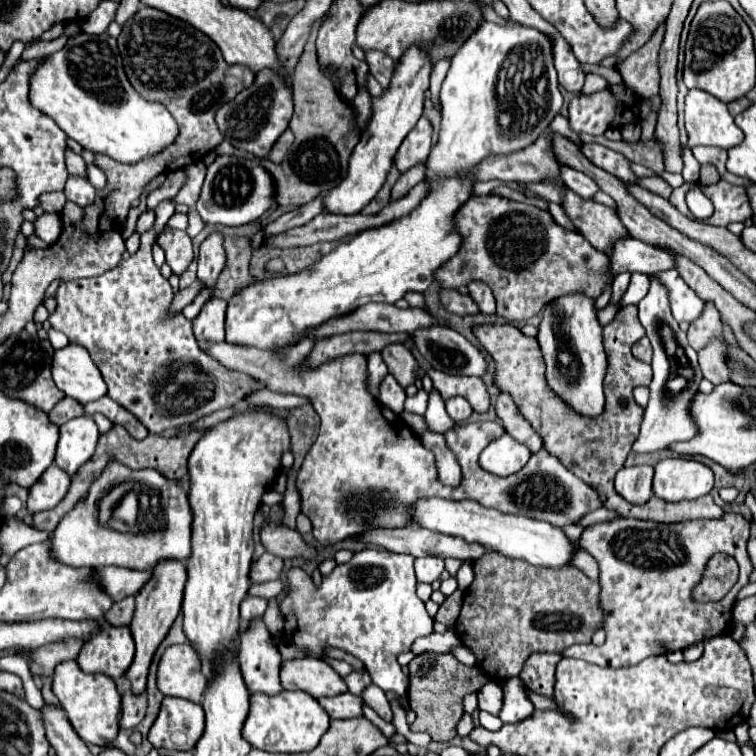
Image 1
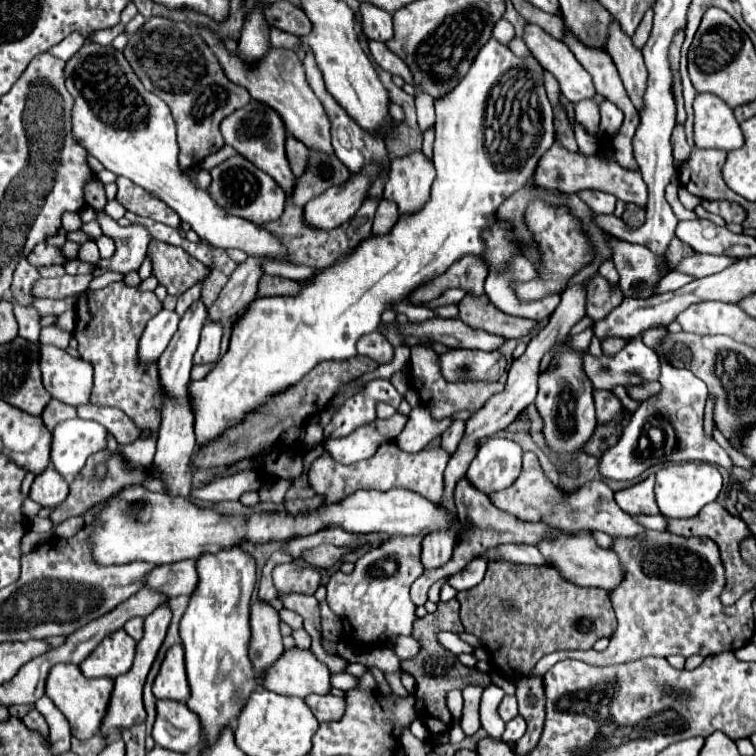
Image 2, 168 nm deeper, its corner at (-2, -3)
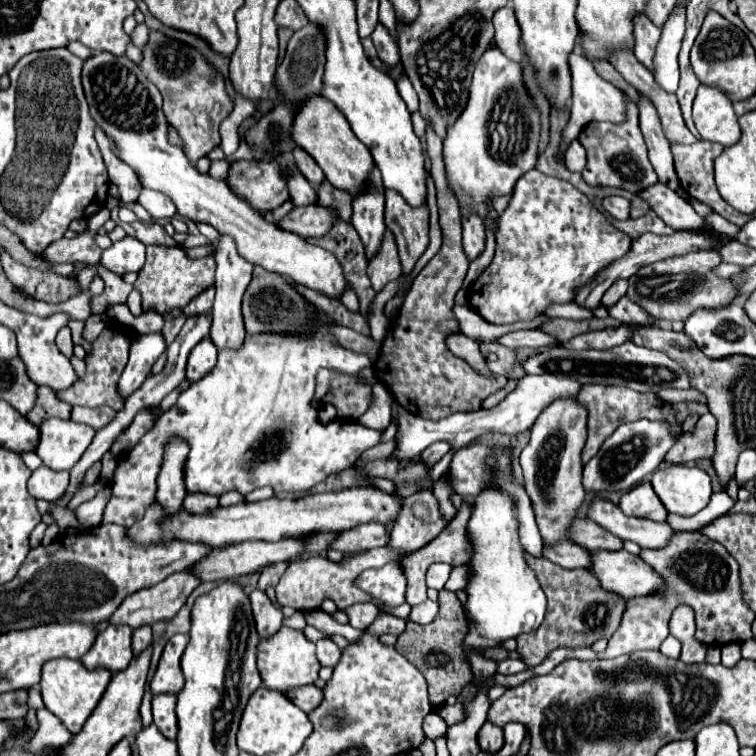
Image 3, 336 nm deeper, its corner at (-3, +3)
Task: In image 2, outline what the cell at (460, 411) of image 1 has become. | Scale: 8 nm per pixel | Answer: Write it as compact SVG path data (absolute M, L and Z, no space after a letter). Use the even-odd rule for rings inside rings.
M453 421L453 425L441 435L441 449L445 449L449 455L455 453L463 433L465 433L465 421Z

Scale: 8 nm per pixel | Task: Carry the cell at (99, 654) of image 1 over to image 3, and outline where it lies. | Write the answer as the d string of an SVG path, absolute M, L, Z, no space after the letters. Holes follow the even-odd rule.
M108 625L80 659L86 669L104 667L112 673L124 671L132 659L132 629L128 625Z

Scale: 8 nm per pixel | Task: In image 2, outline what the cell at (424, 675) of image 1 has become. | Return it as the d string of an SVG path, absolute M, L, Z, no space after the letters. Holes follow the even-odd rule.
M451 599L447 603L439 603L437 611L433 615L425 615L421 619L415 621L413 625L413 637L419 641L421 649L415 657L411 659L401 659L401 669L405 673L411 673L415 677L415 695L417 695L417 719L421 723L427 725L431 735L443 733L445 729L449 729L451 725L451 715L449 709L445 705L445 695L451 689L465 689L467 685L479 685L479 687L487 687L489 675L479 671L479 669L471 669L465 667L457 655L453 655L451 651L447 651L443 645L439 645L437 641L437 633L439 631L451 631L451 633L461 633L461 619L459 619L459 601Z

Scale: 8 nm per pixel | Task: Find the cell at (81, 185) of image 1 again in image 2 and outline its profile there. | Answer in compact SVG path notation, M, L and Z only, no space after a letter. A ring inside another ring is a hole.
M99 211L97 217L103 233L115 241L115 253L109 259L99 259L93 271L95 277L107 271L117 271L123 275L137 271L145 259L151 233L143 225L123 227L117 221L113 221L105 211Z

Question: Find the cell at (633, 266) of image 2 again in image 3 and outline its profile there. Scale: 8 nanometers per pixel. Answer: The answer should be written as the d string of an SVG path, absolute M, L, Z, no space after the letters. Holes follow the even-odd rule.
M694 251L688 255L676 255L656 261L648 267L644 265L628 279L626 297L644 307L656 319L666 321L684 321L692 311L696 311L696 307L724 307L734 299L734 289L726 279L720 279L712 273L718 263L718 251Z

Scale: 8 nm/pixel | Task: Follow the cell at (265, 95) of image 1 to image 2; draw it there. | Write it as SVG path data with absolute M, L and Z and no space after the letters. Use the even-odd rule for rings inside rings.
M249 101L243 109L235 111L221 123L221 133L227 145L235 147L253 165L257 165L261 171L271 175L277 181L277 185L285 191L287 197L291 195L291 189L295 187L297 177L291 173L291 167L287 165L287 155L285 155L287 131L283 127L283 121L273 109L267 109L267 105L261 105L257 101Z

